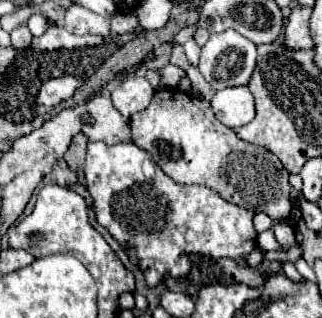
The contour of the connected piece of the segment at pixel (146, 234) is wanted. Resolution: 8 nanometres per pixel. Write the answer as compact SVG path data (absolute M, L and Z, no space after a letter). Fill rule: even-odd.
M90 141L84 173L86 189L94 199L96 221L108 229L124 249L136 249L138 269L150 289L158 287L164 281L164 275L188 279L192 271L192 253L210 259L228 257L246 265L246 255L256 247L252 211L226 203L208 187L174 183L152 157L132 141L116 145Z

